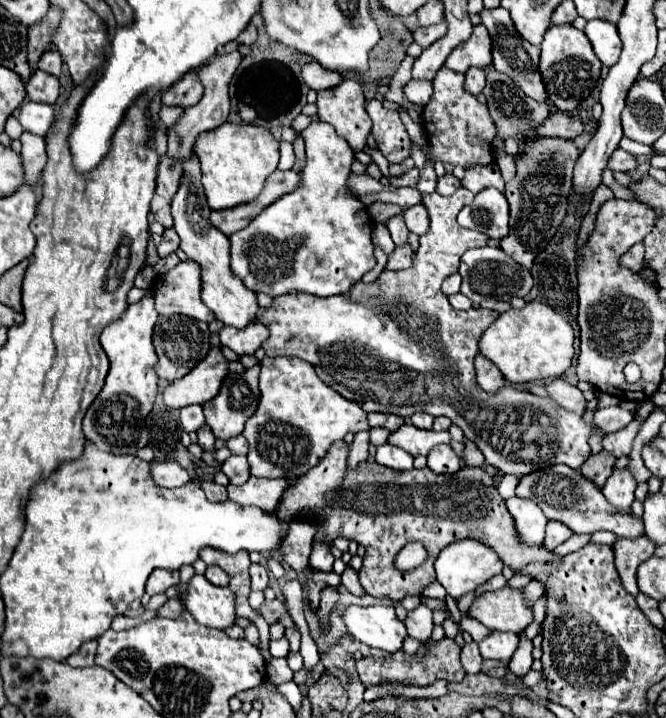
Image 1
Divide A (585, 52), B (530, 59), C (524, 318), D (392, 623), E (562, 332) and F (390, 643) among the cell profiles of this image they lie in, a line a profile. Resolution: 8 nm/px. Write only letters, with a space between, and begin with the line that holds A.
A
B
C E
D F

